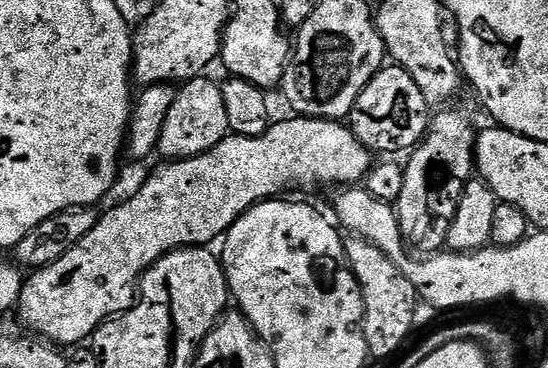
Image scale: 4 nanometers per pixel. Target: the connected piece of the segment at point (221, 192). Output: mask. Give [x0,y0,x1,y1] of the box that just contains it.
[18,116,374,347]

